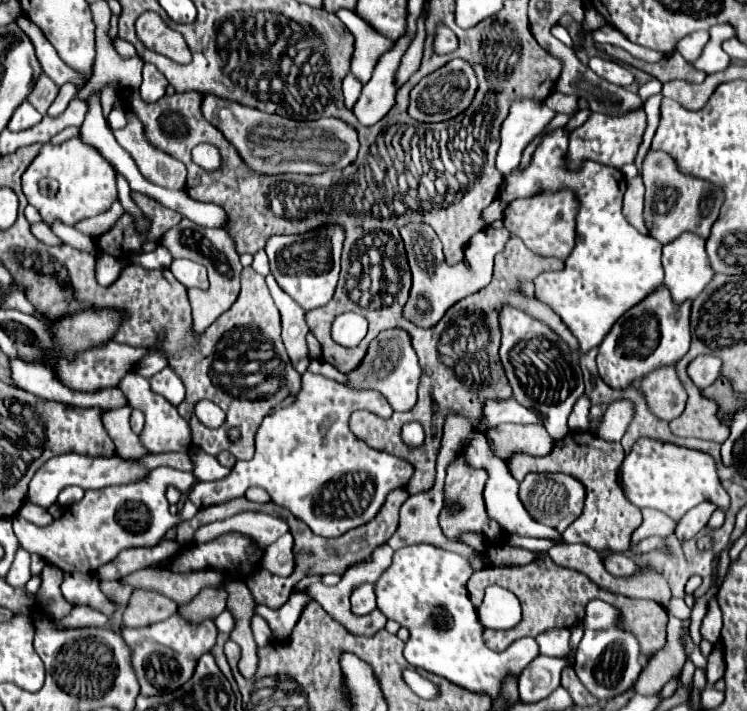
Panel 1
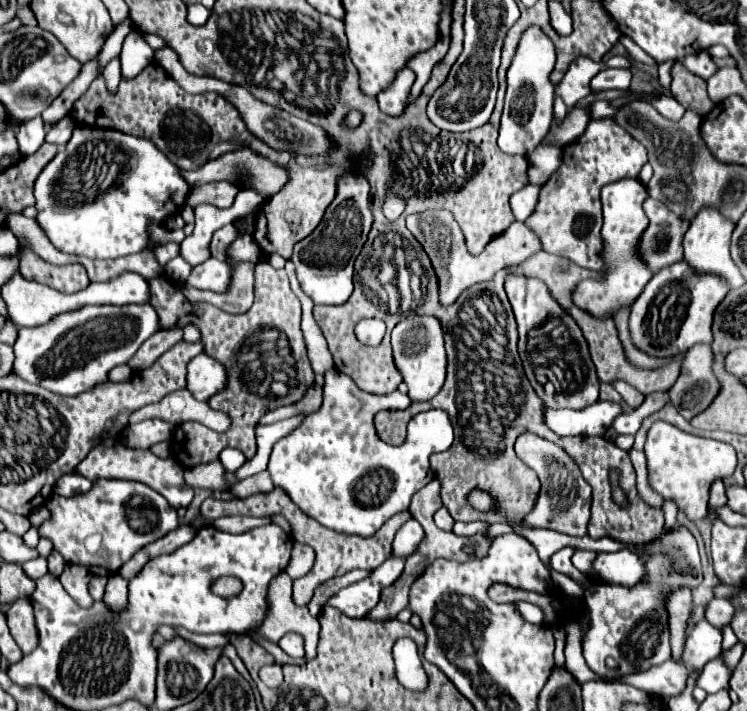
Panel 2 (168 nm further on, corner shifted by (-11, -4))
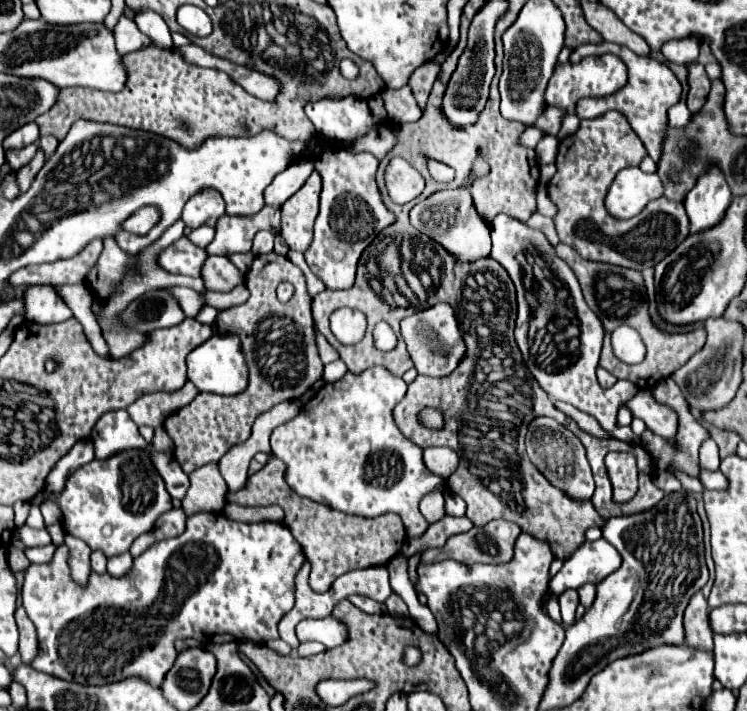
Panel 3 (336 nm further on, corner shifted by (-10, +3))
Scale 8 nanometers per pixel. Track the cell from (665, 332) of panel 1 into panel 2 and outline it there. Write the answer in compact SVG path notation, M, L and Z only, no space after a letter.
M684 261L664 267L632 305L628 327L634 347L650 357L678 357L696 343L710 343L712 313L728 291L724 281L712 275L696 275Z

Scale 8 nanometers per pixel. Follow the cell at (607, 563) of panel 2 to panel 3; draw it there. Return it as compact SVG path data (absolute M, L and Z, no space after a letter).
M605 540L583 542L579 550L563 562L563 568L551 580L549 588L555 594L561 594L569 588L579 588L587 582L597 584L611 572L615 572L621 564L621 554Z

